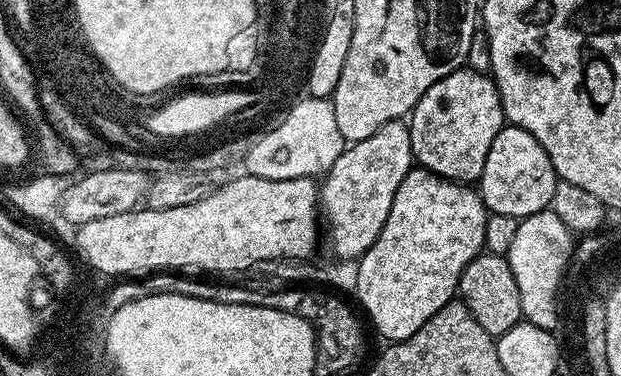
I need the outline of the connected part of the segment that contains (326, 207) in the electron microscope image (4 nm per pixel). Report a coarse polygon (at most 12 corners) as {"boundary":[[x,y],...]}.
{"boundary":[[381,124],[322,179],[337,257],[363,257],[411,169],[411,127]]}

